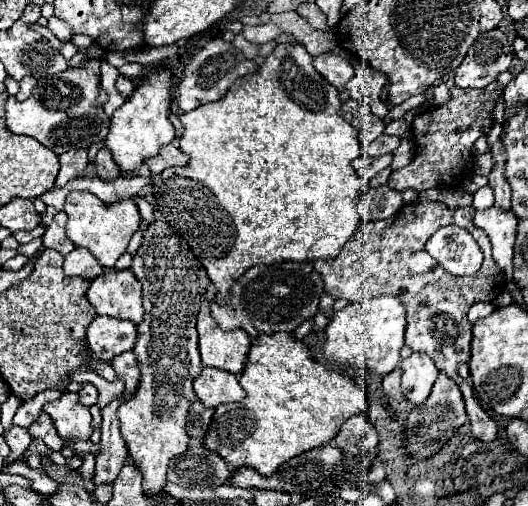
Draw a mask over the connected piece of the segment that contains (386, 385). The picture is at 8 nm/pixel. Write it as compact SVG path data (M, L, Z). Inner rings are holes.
M395 369L389 375L385 375L383 377L383 391L385 391L385 395L401 401L403 399L403 393L401 393L399 383L401 383L401 369Z

